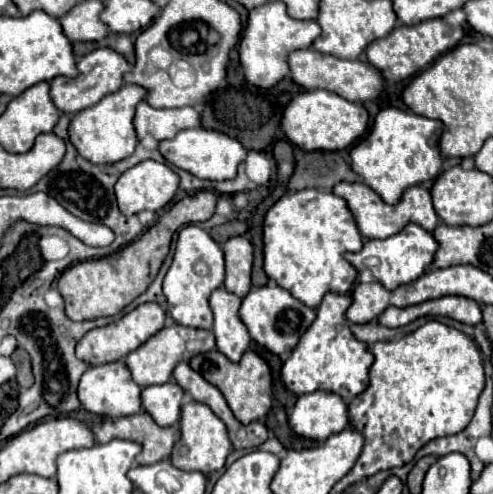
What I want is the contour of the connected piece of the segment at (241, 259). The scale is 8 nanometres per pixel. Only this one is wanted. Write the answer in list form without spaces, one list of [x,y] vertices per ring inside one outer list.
[[[231,237],[223,245],[225,253],[225,289],[245,297],[251,289],[253,245],[247,237]]]

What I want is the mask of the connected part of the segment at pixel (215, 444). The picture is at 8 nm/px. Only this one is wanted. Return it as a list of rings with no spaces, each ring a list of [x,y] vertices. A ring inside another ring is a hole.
[[[189,401],[181,407],[181,439],[175,443],[171,453],[171,463],[181,471],[199,471],[199,473],[213,473],[225,465],[225,459],[231,451],[231,441],[227,437],[227,427],[207,405],[199,401]]]

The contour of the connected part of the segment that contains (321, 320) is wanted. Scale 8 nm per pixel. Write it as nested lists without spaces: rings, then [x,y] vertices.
[[[327,293],[317,307],[317,317],[311,327],[301,335],[297,347],[293,349],[291,357],[281,367],[281,381],[283,385],[295,393],[313,393],[315,389],[339,393],[347,403],[363,393],[369,385],[369,367],[373,363],[373,355],[363,341],[351,337],[345,311],[351,305],[349,295]]]

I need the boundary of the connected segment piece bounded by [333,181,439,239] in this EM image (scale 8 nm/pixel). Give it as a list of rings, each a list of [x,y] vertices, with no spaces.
[[[357,181],[357,183],[337,183],[337,185],[333,187],[333,193],[335,193],[337,197],[341,197],[341,199],[347,201],[347,207],[349,207],[349,211],[353,213],[361,235],[367,237],[367,239],[385,239],[385,237],[391,237],[391,235],[399,233],[407,223],[417,223],[417,225],[421,225],[423,229],[433,231],[435,225],[437,225],[437,221],[439,221],[439,219],[437,219],[437,213],[435,213],[435,209],[433,209],[429,191],[423,189],[423,187],[419,187],[419,185],[409,187],[409,189],[401,195],[399,203],[395,203],[395,205],[383,203],[383,199],[381,199],[371,187],[367,187],[367,185],[361,183],[361,181]]]

